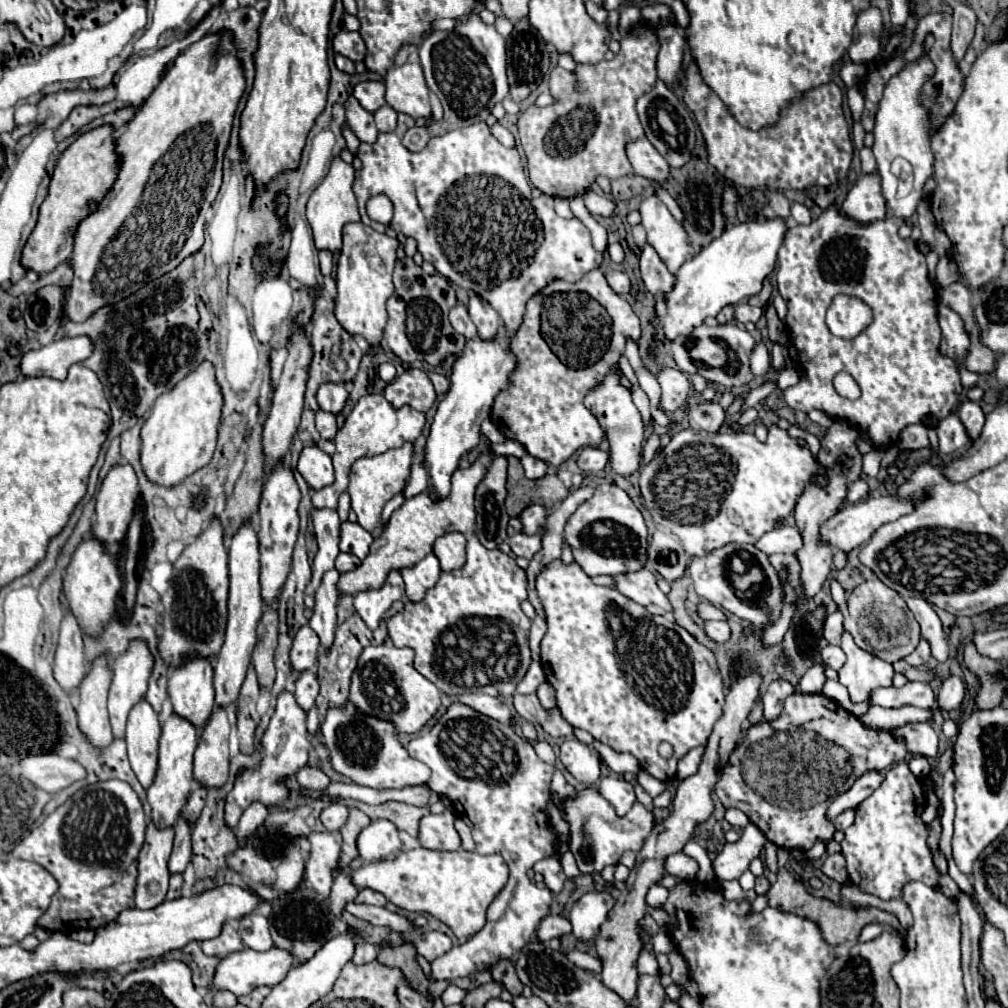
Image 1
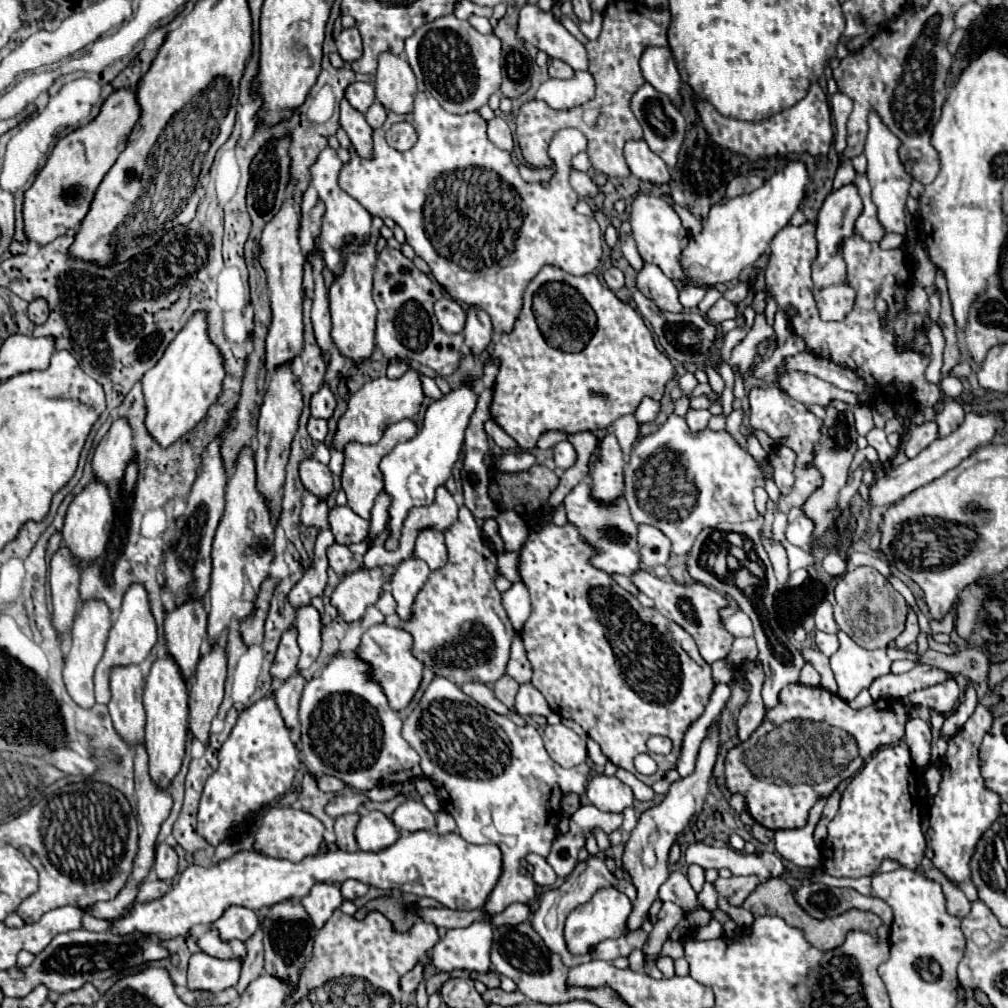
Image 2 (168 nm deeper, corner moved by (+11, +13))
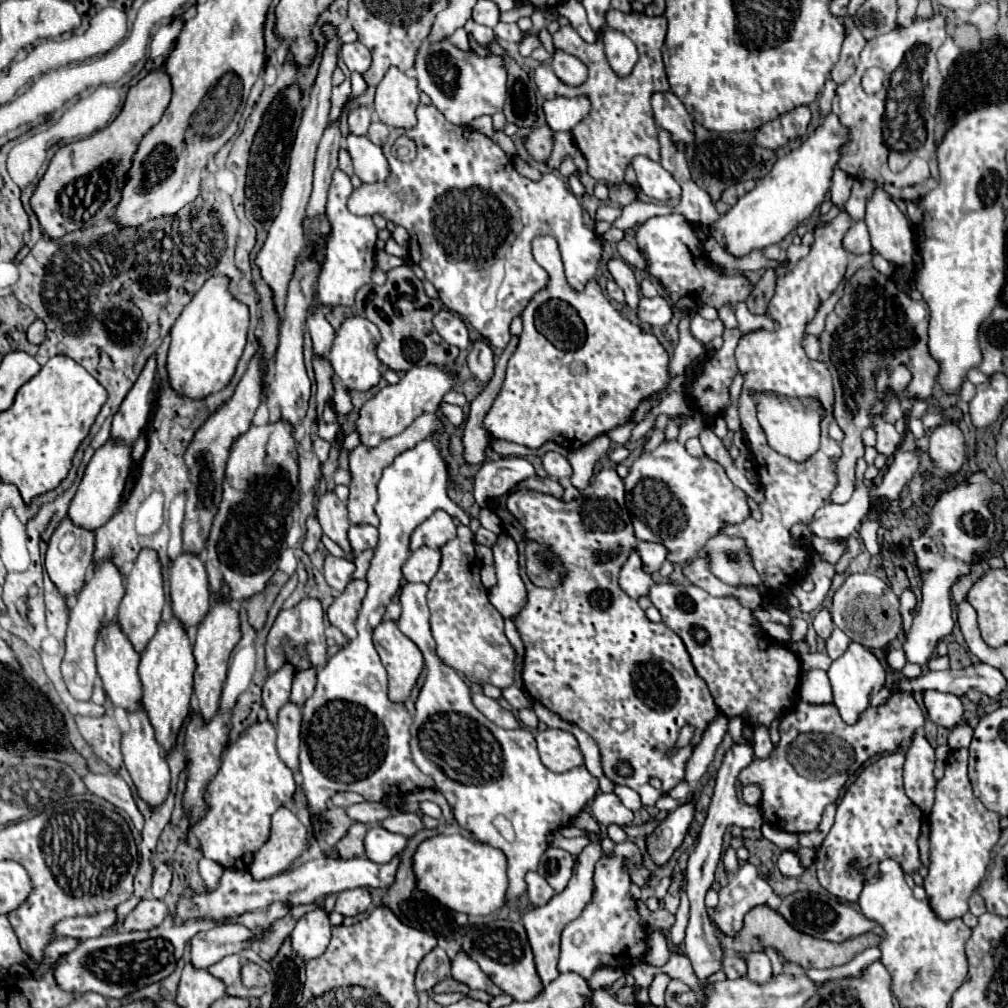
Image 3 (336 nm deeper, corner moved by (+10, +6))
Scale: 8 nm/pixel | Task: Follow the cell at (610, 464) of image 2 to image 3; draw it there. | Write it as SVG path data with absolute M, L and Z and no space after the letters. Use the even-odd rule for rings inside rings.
M602 469L572 503L564 503L562 499L554 499L552 495L544 495L532 489L518 489L508 495L508 509L524 525L526 537L552 547L552 551L568 569L564 583L556 589L536 587L528 581L528 577L524 577L528 603L514 619L514 625L518 633L522 633L522 641L526 647L522 671L524 687L534 701L540 701L546 709L560 715L564 721L578 725L582 731L594 737L602 753L604 775L614 783L628 785L638 791L642 803L650 807L658 801L660 795L668 793L676 783L684 779L684 765L692 749L698 745L706 725L716 717L718 709L704 679L700 679L698 675L692 677L696 669L692 667L692 659L682 639L674 631L664 627L664 623L652 623L638 607L638 603L630 599L618 585L620 567L636 547L632 521L624 505L624 481L618 477L616 469ZM614 717L624 719L624 723L628 725L624 733L616 733L610 727L610 721ZM686 725L700 727L700 731L694 731L690 745L682 747L674 757L666 757L664 753L676 745L678 735ZM620 763L628 763L632 767L632 773L616 773L614 767ZM650 777L658 777L662 781L660 791L648 783Z

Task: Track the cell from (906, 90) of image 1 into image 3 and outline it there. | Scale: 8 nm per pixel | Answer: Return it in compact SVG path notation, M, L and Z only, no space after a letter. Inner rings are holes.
M876 183L872 197L866 203L866 225L872 247L884 259L896 265L908 265L914 253L914 239L910 221L892 201L882 183Z

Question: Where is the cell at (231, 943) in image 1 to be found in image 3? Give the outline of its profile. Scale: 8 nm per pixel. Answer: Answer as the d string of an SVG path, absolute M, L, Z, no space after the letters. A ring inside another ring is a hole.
M244 949L240 953L234 953L234 955L226 955L222 961L214 963L212 967L208 967L208 971L222 979L226 983L226 993L228 995L236 995L236 997L260 997L264 993L262 987L244 987L242 985L242 965L244 963L258 963L262 965L262 959L258 957L258 953L254 949Z

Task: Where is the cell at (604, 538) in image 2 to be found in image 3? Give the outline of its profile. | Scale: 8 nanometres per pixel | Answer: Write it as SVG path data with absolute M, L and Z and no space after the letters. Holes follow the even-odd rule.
M632 551L632 555L626 559L626 563L624 563L622 571L620 571L618 583L632 599L638 599L640 595L648 595L648 589L650 589L650 585L654 581L652 581L652 577L648 573L644 573L640 555L636 551Z

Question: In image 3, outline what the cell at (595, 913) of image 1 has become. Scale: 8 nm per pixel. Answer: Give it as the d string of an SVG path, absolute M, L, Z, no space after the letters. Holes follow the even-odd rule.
M624 841L618 843L614 849L616 857L602 857L596 863L596 893L592 903L582 911L582 915L574 921L570 921L562 931L562 951L558 961L558 971L568 973L574 971L582 975L584 979L590 979L592 973L598 967L604 965L618 965L628 967L642 961L648 945L648 935L640 927L640 917L636 911L636 901L630 897L630 877L628 871L622 871L624 859L632 861L636 867L640 867L640 851L634 843Z

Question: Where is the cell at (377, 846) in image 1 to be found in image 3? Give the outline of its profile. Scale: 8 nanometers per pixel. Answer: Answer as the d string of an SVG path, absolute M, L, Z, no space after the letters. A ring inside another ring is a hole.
M382 825L370 827L364 839L364 853L374 863L388 863L392 857L400 855L408 839L396 833L386 831Z

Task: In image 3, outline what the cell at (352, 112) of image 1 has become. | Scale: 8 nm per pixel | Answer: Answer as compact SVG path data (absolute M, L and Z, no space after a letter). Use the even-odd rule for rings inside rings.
M348 135L348 151L354 163L354 173L364 183L384 181L390 173L388 161L378 145L374 145L366 135Z

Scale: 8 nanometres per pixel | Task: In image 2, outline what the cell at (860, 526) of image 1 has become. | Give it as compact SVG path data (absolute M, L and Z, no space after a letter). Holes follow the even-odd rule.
M967 414L965 422L947 438L937 438L929 448L925 448L921 454L917 454L913 460L903 462L897 468L887 470L885 474L881 474L877 478L877 482L869 488L869 496L873 500L873 506L883 506L883 504L893 504L901 498L905 498L907 494L915 492L917 488L933 482L935 478L943 476L947 470L955 468L961 460L965 460L975 448L979 448L981 444L987 444L993 440L993 436L997 434L997 430L1003 426L1003 420L999 414L987 414L987 416L977 416L977 414Z

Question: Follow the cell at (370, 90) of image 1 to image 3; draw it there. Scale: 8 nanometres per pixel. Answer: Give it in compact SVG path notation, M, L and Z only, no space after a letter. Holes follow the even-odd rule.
M364 105L354 107L348 113L348 125L350 125L350 131L354 135L366 135L370 121L372 121L372 109L370 107L364 107Z

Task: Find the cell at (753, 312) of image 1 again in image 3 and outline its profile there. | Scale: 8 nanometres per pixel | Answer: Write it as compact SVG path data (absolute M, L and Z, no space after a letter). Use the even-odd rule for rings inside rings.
M694 315L694 317L692 317L690 331L692 331L692 335L694 335L698 341L702 341L704 345L710 345L714 337L720 337L720 335L722 335L724 323L722 323L720 319L706 321L706 319L702 319L700 315Z

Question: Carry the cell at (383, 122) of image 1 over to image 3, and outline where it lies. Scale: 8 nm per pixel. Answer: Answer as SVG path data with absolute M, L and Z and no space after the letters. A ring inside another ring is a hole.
M372 121L370 129L368 129L368 137L370 137L372 143L382 145L386 141L386 137L388 137L388 125L384 125L380 121Z

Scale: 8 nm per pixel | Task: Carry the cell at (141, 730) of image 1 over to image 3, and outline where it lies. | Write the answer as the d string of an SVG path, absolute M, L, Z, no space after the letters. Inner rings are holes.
M112 621L108 627L104 627L98 633L98 643L96 643L98 675L102 679L108 699L112 701L114 707L122 707L124 711L136 711L136 707L140 707L142 687L140 687L140 677L138 677L138 663L140 663L140 655L132 649L130 641L120 631L116 621Z

